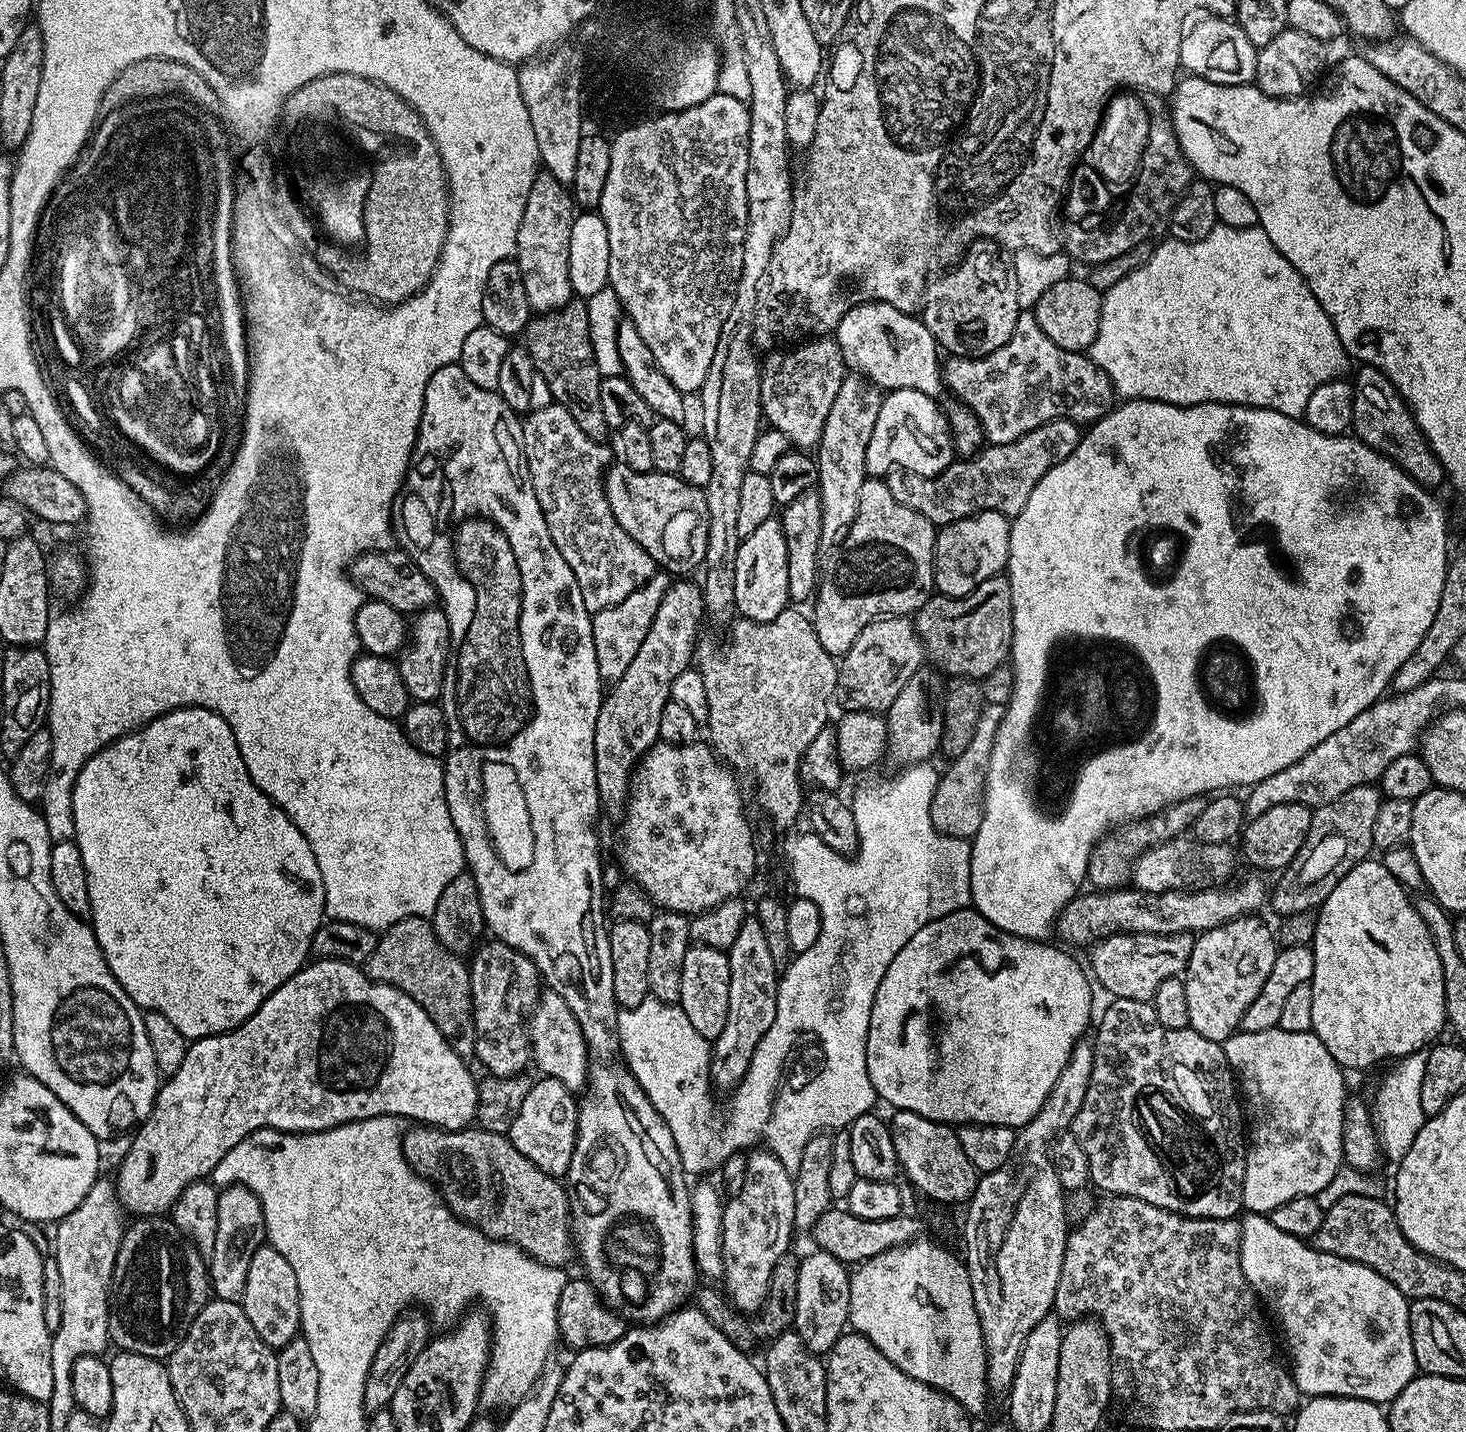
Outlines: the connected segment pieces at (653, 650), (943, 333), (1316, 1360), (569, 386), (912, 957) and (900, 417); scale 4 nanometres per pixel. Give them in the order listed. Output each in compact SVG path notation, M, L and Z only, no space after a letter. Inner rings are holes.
M688 578L677 580L680 580L677 584L676 581L669 583L646 639L638 654L634 654L634 662L630 662L626 674L607 689L600 701L598 722L594 726L594 762L605 817L619 817L625 811L636 765L660 740L658 722L662 718L662 706L672 699L674 678L690 667L698 648L696 635L700 632L700 623L706 620L704 593L699 583L691 584Z
M975 240L971 251L945 276L948 277L944 281L933 279L925 287L922 301L922 312L924 308L922 319L930 334L936 339L937 345L945 353L953 356L985 356L998 350L998 346L1006 346L1006 342L1014 334L1014 326L1022 309L1018 302L1018 286L1014 270L1000 245L995 240Z
M1248 1216L1240 1220L1240 1261L1242 1272L1246 1274L1246 1282L1256 1292L1257 1297L1266 1305L1267 1311L1276 1315L1280 1328L1284 1331L1284 1340L1288 1343L1288 1356L1292 1377L1296 1379L1298 1390L1308 1398L1318 1396L1347 1396L1349 1400L1369 1400L1371 1404L1387 1405L1399 1392L1407 1386L1418 1374L1416 1359L1414 1358L1414 1342L1410 1342L1410 1314L1407 1296L1403 1296L1382 1274L1370 1270L1370 1266L1362 1266L1358 1262L1350 1262L1338 1258L1334 1254L1319 1252L1307 1240L1300 1240L1294 1234L1286 1234L1274 1226L1274 1222L1267 1216Z
M573 298L556 312L537 315L528 321L527 336L526 347L532 364L536 374L546 380L553 401L561 404L570 418L578 422L578 430L582 430L582 434L601 442L607 441L610 429L602 414L602 398L598 398L602 377L591 348L585 301Z
M971 906L922 926L922 930L918 930L918 934L914 934L914 938L910 938L910 942L906 942L902 950L898 950L894 962L890 962L890 970L886 970L886 978L882 978L882 986L878 986L874 994L874 1006L870 1010L870 1030L866 1038L866 1070L870 1074L876 1096L893 1104L893 1109L913 1112L922 1118L930 1118L949 1126L993 1124L1019 1130L1031 1122L1034 1114L1042 1110L1046 1094L1054 1090L1054 1082L1058 1082L1058 1074L1062 1074L1062 1066L1066 1066L1074 1046L1085 1039L1084 1031L1092 1016L1093 985L1090 983L1089 973L1080 969L1079 962L1070 953L1063 952L1068 950L1060 948L1055 948L1052 942L1027 940L1003 932Z
M894 390L893 392L888 392L884 396L884 401L882 402L882 410L878 410L878 418L874 422L874 434L870 434L870 446L866 446L866 473L872 478L884 478L887 477L888 471L892 468L905 468L910 470L914 474L922 474L923 476L936 476L938 473L947 468L949 464L952 463L954 459L954 449L952 446L952 431L948 425L948 418L943 407L939 408L937 401L931 396L922 394L918 390Z

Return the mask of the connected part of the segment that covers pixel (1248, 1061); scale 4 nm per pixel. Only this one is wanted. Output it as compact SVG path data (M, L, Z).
M1278 1026L1257 1032L1237 1030L1231 1038L1223 1041L1222 1047L1238 1081L1246 1105L1246 1124L1250 1129L1242 1182L1244 1208L1270 1214L1282 1206L1282 1202L1290 1202L1290 1198L1316 1197L1344 1164L1344 1104L1350 1095L1350 1089L1344 1085L1345 1069L1340 1067L1313 1031L1291 1032Z

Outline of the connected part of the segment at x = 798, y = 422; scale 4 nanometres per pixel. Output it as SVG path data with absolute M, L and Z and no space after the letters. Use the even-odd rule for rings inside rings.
M809 338L795 346L788 346L785 352L772 350L763 357L760 370L760 407L762 416L771 427L786 434L789 445L800 450L812 450L820 443L822 426L826 426L826 414L834 406L838 386L842 386L846 375L846 365L842 350L835 338Z

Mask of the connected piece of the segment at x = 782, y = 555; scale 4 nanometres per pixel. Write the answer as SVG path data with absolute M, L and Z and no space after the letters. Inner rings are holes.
M779 519L762 522L754 534L743 537L738 546L738 562L734 562L734 602L743 619L765 624L789 607L790 590L786 574L786 534Z

